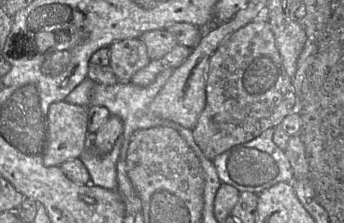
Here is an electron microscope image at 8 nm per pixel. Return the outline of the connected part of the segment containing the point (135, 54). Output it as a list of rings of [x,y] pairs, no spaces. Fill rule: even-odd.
[[[140,39],[116,41],[108,49],[110,51],[109,66],[120,83],[131,82],[134,74],[151,62],[146,45]]]

